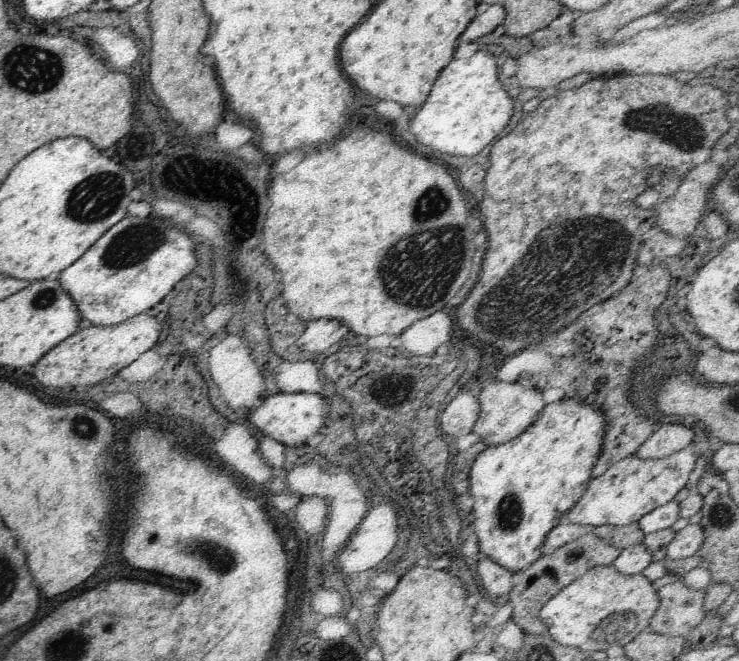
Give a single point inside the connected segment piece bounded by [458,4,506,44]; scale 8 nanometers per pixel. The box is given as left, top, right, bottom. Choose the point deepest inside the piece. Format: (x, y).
(486, 21)

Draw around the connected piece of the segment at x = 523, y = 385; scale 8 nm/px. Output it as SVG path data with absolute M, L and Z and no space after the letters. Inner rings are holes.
M496 378L482 389L476 389L480 402L480 416L472 428L474 434L488 447L504 444L512 438L522 434L533 422L536 422L542 409L547 405L544 402L542 391L525 381L502 381Z

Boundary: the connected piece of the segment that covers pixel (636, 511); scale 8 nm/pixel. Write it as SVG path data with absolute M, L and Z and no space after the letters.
M688 447L661 459L640 460L631 455L619 460L604 474L590 481L582 498L568 510L565 520L589 529L637 522L656 508L673 501L680 490L693 482L689 477L697 459L698 451Z

